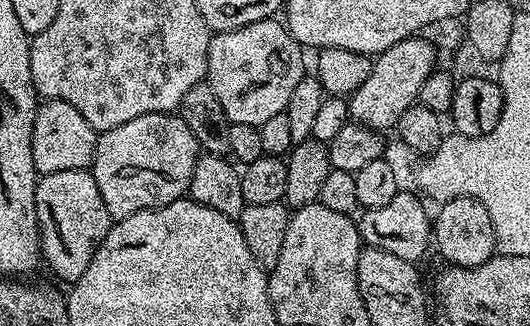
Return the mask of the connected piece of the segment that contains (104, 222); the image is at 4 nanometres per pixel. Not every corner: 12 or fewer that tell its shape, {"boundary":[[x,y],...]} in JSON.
{"boundary":[[90,169],[44,173],[41,260],[76,282],[112,224]]}

